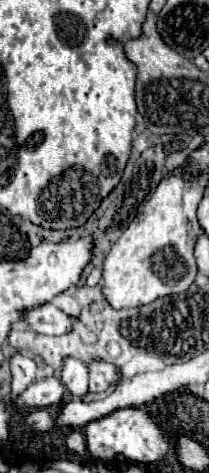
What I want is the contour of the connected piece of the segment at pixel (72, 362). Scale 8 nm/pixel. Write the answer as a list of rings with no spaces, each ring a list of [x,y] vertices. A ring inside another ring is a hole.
[[[65,357],[63,365],[61,365],[61,379],[73,397],[87,395],[89,367],[83,361],[79,361],[75,357]]]

